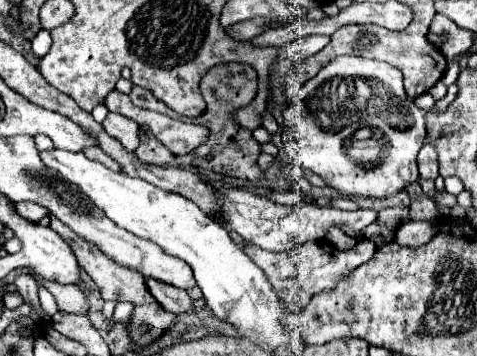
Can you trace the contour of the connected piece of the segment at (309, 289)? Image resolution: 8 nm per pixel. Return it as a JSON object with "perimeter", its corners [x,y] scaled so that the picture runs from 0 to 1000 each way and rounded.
{"perimeter":[[[767,671],[767,677],[751,677],[751,688],[742,699],[734,699],[734,705],[709,705],[688,677],[654,677],[654,683],[629,688],[629,694],[612,699],[612,705],[570,711],[570,705],[553,705],[545,694],[532,694],[528,683],[516,683],[512,705],[558,767],[558,778],[570,795],[574,817],[595,846],[600,879],[625,879],[625,874],[633,874],[633,862],[642,862],[642,851],[662,823],[696,817],[704,806],[704,789],[721,767],[734,767],[738,756],[746,756],[759,739],[767,739],[784,716],[788,688]]]}

